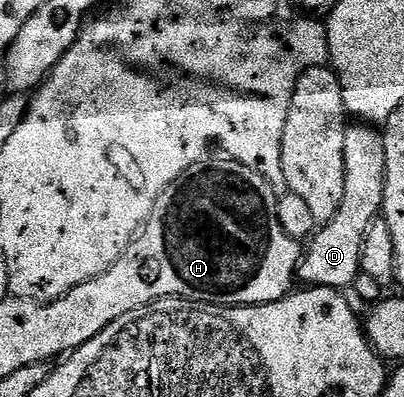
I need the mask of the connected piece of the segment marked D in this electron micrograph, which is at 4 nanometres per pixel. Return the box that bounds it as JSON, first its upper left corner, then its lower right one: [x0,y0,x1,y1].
[296,121,386,289]

